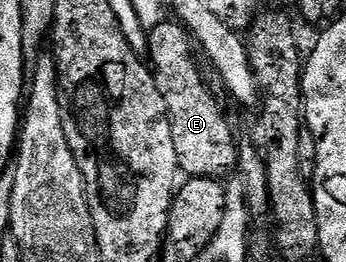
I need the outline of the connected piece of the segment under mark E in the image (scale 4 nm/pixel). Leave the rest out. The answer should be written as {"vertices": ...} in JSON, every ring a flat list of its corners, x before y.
{"vertices":[[164,21,159,27,148,32,149,58,151,71,156,79,156,87,163,95,168,105,169,119,172,123,172,139,175,144,175,153,178,170,187,177,216,177,222,178,223,174,236,168,236,160,239,156,236,148,232,147,235,141,233,129,212,91,203,82,199,67,193,57,195,50,190,32,178,22]]}

